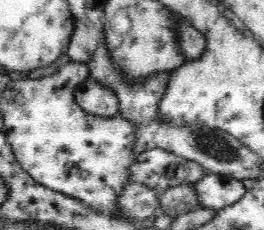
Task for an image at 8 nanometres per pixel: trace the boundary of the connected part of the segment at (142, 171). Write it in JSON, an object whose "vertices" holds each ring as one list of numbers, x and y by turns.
{"vertices":[[158,148,140,153,134,162,129,182,152,187,159,194,175,185,194,185,207,175,201,164]]}

